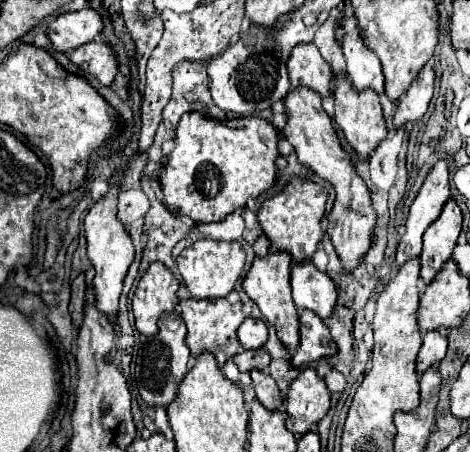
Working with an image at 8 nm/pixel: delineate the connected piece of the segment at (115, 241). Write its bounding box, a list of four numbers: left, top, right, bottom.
[84,178,134,330]

